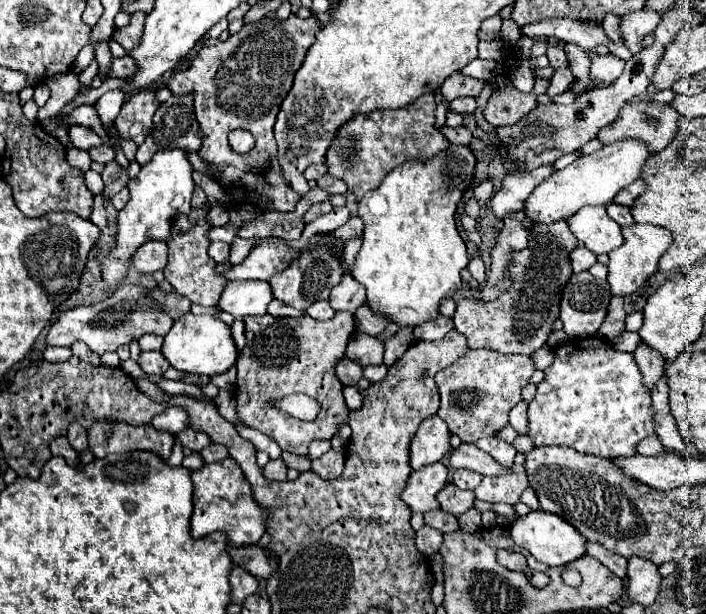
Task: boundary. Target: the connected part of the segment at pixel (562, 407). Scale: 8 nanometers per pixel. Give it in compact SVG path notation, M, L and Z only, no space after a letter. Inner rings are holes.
M589 337L589 339L581 339L579 341L567 341L563 343L561 347L555 349L555 361L545 369L545 379L541 383L537 383L537 395L535 399L529 403L529 409L527 409L527 419L529 419L529 431L527 435L531 437L531 441L535 443L535 447L541 447L541 445L565 445L565 447L571 447L575 451L581 451L581 453L591 453L591 455L599 455L599 457L623 457L623 455L633 455L635 453L635 445L653 435L655 433L655 423L653 423L653 409L651 409L651 395L643 389L643 381L641 381L641 373L639 373L639 367L635 363L635 357L633 353L621 353L621 351L615 351L609 341L605 339L597 339L597 337Z

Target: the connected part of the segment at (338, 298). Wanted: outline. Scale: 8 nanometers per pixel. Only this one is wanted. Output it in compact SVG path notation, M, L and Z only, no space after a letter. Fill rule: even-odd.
M345 273L329 293L329 305L333 307L333 311L355 313L357 307L361 307L363 303L365 303L365 289L357 285L357 281L349 273Z

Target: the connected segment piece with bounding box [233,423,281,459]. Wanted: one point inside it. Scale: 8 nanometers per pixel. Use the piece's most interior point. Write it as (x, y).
(260, 441)

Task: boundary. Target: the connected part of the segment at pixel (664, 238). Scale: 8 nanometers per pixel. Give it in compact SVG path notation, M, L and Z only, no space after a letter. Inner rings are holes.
M633 223L631 227L623 227L623 239L625 243L609 253L609 265L607 265L609 291L611 295L619 295L619 297L625 297L637 291L657 271L657 263L671 243L671 233L657 225Z

